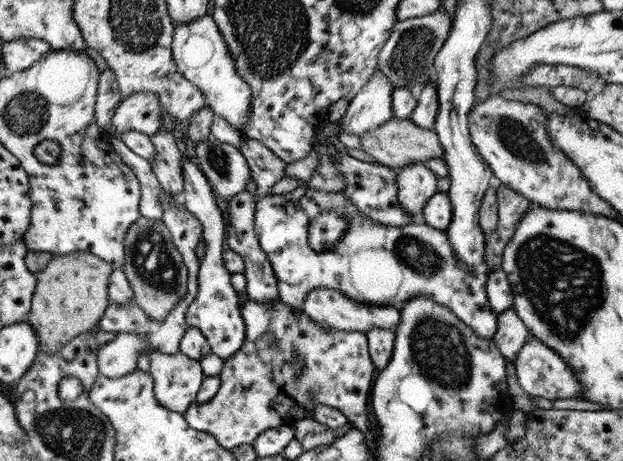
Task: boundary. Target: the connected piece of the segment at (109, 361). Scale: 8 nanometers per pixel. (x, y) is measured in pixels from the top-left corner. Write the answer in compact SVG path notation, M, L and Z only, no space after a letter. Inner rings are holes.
M116 332L114 339L96 350L96 363L100 375L120 378L134 372L140 354L150 350L149 338L144 335Z

